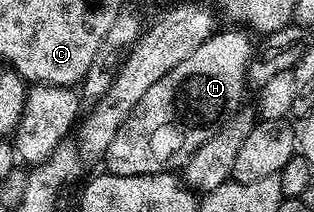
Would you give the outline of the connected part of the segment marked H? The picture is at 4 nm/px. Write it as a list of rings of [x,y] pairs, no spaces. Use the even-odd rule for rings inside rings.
[[[237,28],[214,32],[211,38],[203,41],[199,50],[195,50],[195,54],[191,54],[191,58],[167,70],[167,74],[163,74],[163,78],[159,78],[159,82],[155,82],[155,86],[151,86],[143,98],[139,98],[127,122],[123,122],[115,138],[111,138],[111,146],[107,146],[103,157],[104,167],[116,176],[150,176],[184,169],[191,154],[195,154],[195,150],[199,150],[199,146],[203,146],[211,134],[219,131],[242,108],[244,100],[241,99],[247,93],[249,60],[254,51],[254,41],[249,41],[248,34]]]

